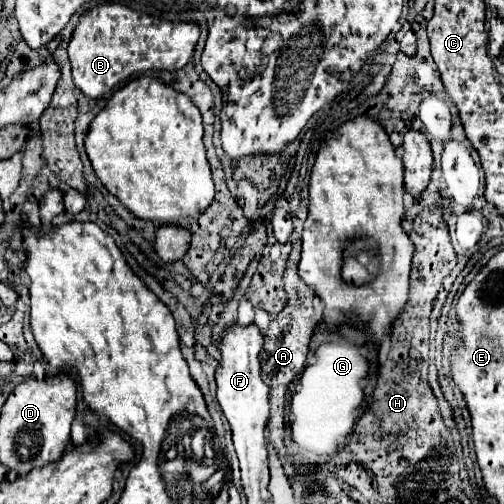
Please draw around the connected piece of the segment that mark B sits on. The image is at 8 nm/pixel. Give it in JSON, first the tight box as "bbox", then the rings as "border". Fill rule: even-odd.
{"bbox":[67,3,199,99],"border":[[[101,3],[85,15],[73,31],[67,53],[71,61],[73,83],[89,99],[101,99],[117,83],[147,71],[177,71],[187,65],[199,39],[195,23],[171,23],[151,19],[121,3]]]}

